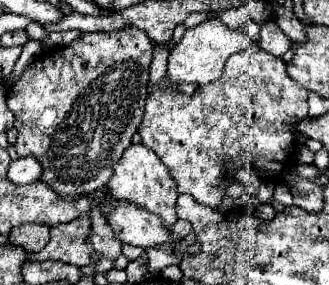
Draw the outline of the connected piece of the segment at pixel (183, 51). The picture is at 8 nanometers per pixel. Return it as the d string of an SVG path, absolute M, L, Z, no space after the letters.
M208 19L208 21L192 27L192 29L186 29L182 41L170 49L166 77L172 85L192 83L196 87L202 87L202 85L214 83L216 79L222 77L222 69L224 69L226 59L232 53L238 53L244 49L256 49L256 45L242 31L228 29L218 19Z

